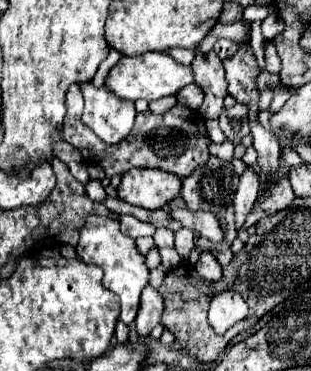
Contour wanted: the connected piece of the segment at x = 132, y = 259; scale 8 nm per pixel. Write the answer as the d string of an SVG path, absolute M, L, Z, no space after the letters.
M89 217L87 225L81 231L81 239L77 243L77 255L81 261L91 263L91 265L99 265L103 269L103 287L117 293L121 299L121 315L119 319L125 325L131 325L137 317L139 311L139 297L143 287L147 285L147 275L149 269L145 265L145 257L137 251L135 241L127 235L123 235L119 231L119 221L117 219L109 219L109 217Z

